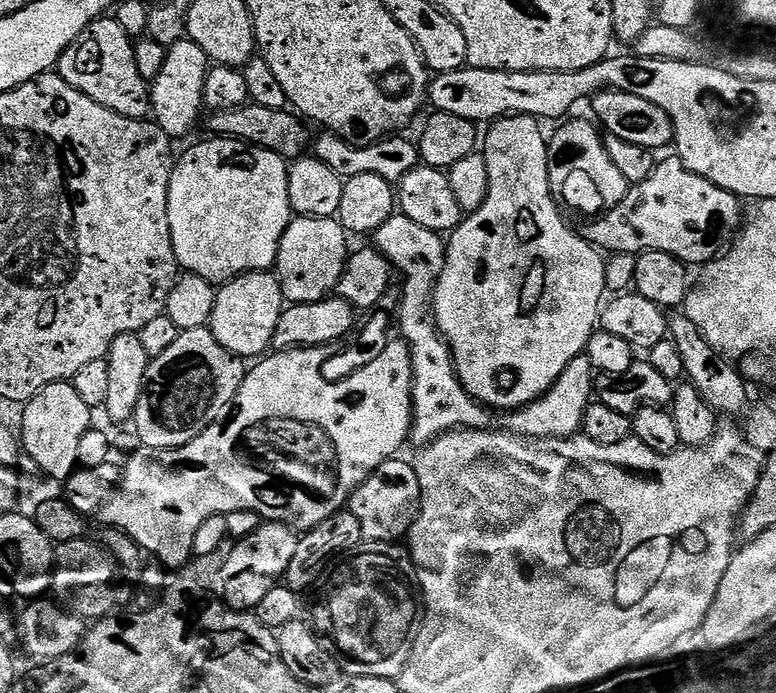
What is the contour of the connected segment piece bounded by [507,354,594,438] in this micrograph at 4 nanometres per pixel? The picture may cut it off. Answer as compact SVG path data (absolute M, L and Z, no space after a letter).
M585 354L574 358L574 362L570 362L570 366L566 366L566 370L562 370L558 382L554 382L554 386L550 386L548 392L544 392L534 402L525 405L524 408L515 409L509 415L512 417L509 418L507 427L522 436L535 436L537 438L567 438L574 436L583 429L584 415L586 414L588 405L593 403L593 400L594 369L590 358Z

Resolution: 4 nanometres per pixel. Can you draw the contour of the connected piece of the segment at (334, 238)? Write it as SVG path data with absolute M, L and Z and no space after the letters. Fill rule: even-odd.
M296 216L288 223L286 234L282 234L280 239L274 265L274 275L280 282L280 289L288 304L309 304L327 300L335 293L344 267L348 265L348 240L349 233L345 232L339 219L330 216Z

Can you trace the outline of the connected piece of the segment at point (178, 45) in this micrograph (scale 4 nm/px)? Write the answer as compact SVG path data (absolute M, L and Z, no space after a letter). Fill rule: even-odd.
M181 38L174 44L167 45L166 62L162 62L162 70L158 70L158 78L151 81L152 93L151 119L166 135L173 138L184 136L192 128L199 112L205 111L202 98L202 86L206 86L206 74L210 67L208 56L187 38Z

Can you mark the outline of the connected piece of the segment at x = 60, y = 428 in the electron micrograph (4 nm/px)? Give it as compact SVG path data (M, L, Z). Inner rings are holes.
M70 382L46 386L33 400L27 401L23 408L24 417L18 427L23 451L56 482L67 480L78 467L78 445L82 442L82 434L93 427L93 409L82 402L78 390L74 390Z

